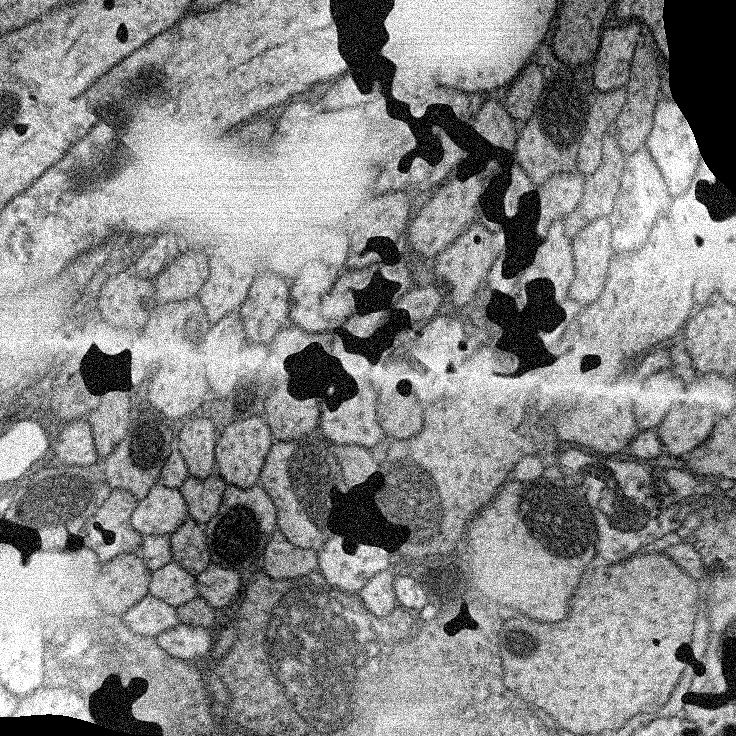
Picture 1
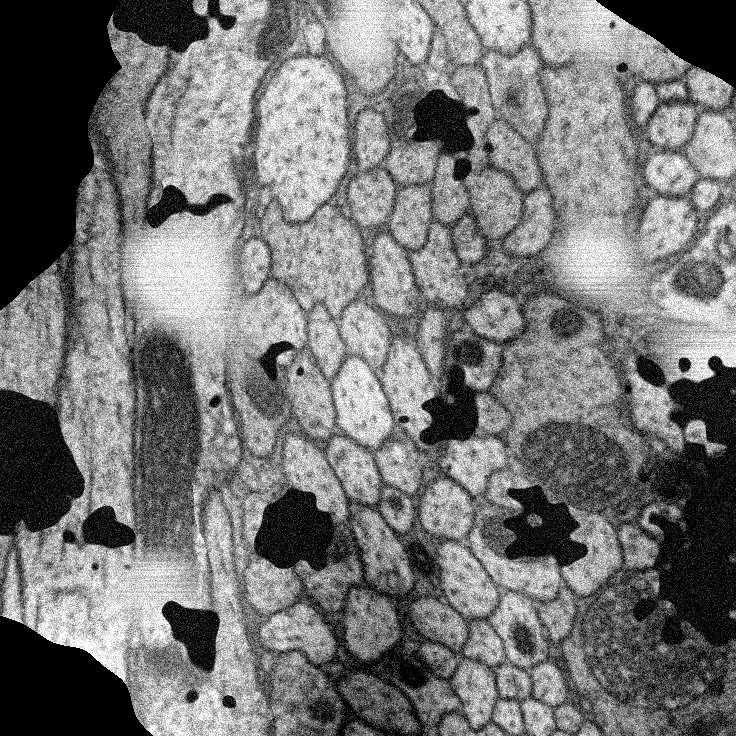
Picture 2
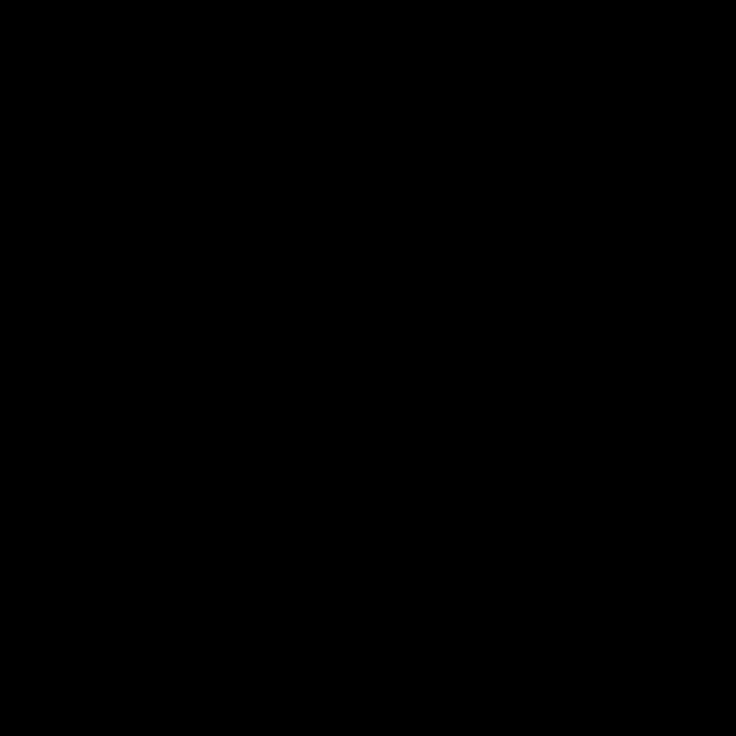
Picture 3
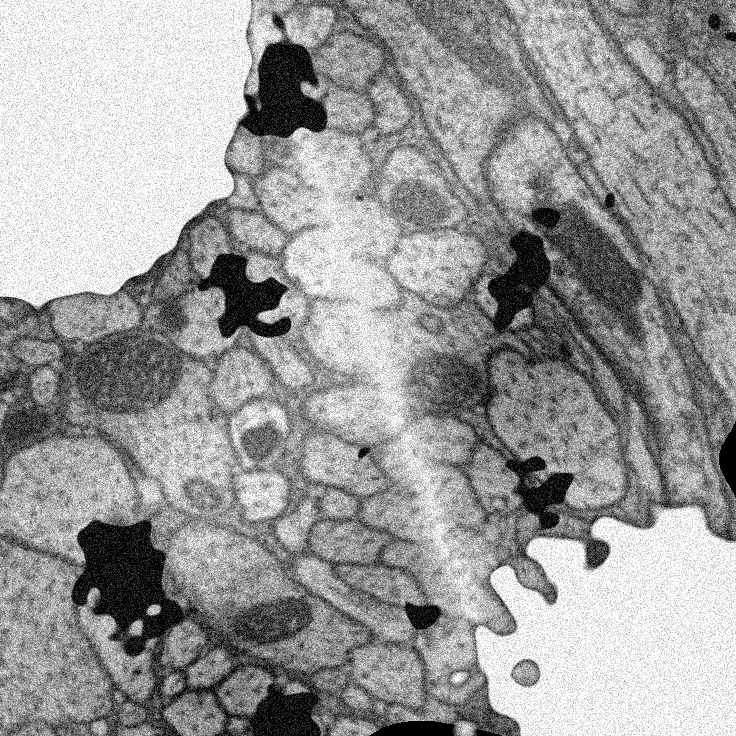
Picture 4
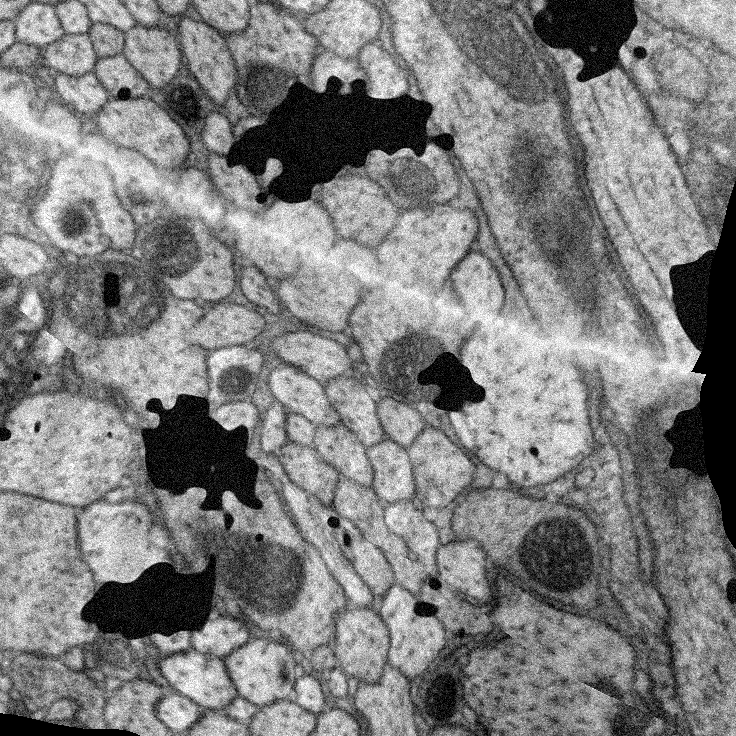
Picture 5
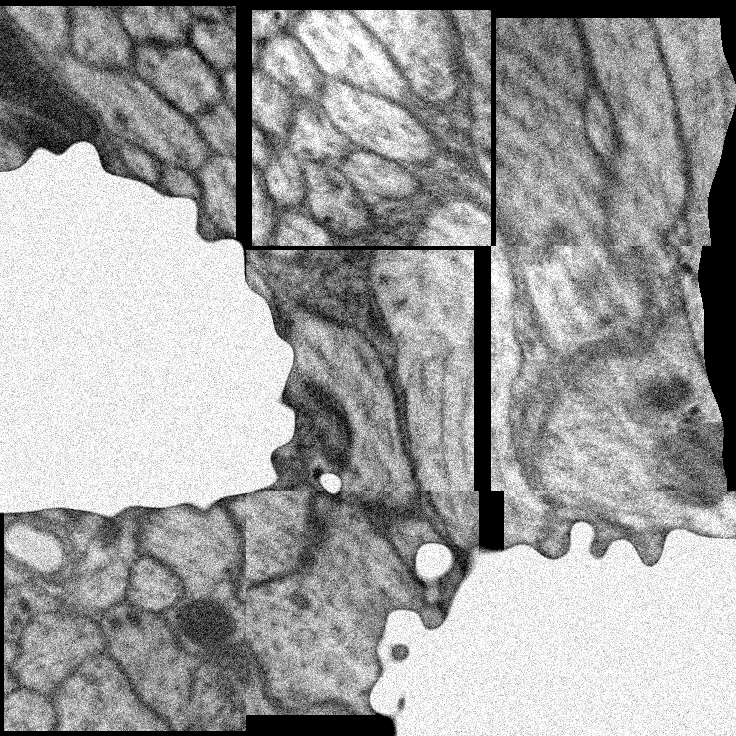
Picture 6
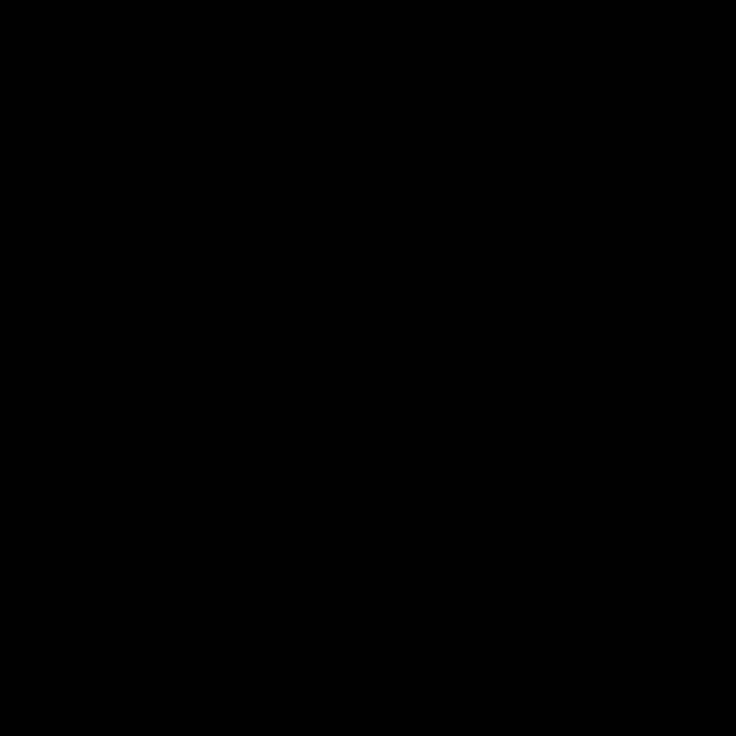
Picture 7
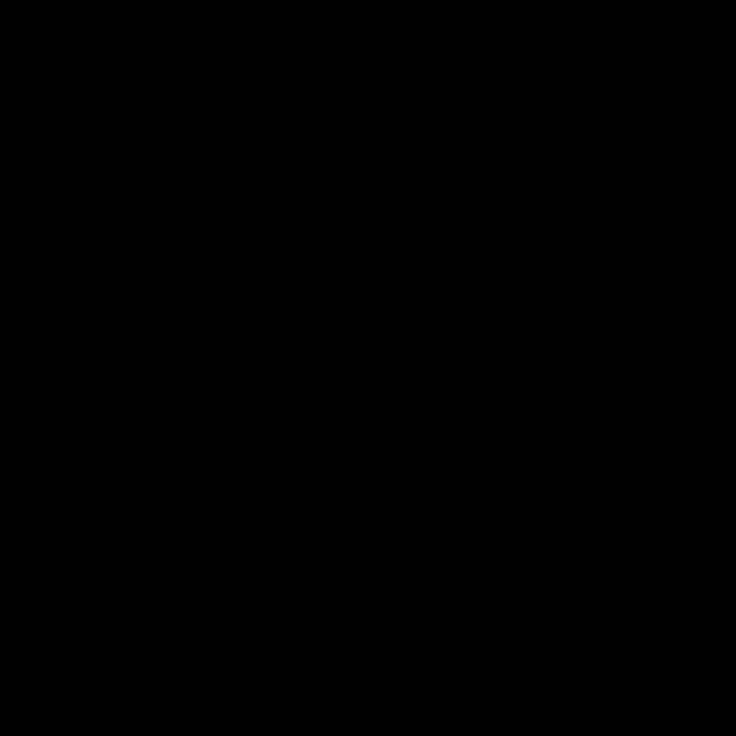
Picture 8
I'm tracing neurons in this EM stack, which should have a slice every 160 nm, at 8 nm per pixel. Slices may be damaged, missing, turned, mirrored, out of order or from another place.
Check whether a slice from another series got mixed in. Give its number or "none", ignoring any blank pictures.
6

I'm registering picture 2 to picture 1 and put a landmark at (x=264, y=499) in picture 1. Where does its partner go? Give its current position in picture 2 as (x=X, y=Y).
(x=503, y=583)

